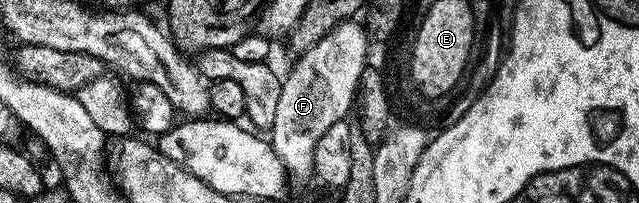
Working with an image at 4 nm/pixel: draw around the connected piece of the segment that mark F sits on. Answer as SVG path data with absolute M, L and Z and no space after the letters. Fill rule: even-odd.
M357 20L342 21L332 27L330 31L326 33L326 35L321 37L314 44L314 46L303 52L298 59L296 59L299 61L296 62L295 69L293 69L288 76L285 76L285 79L282 81L283 89L281 90L281 98L277 102L277 118L273 118L273 126L269 130L269 143L271 149L273 149L273 151L277 154L277 158L281 158L281 162L285 166L288 177L295 179L296 176L296 178L299 180L308 179L309 181L312 179L315 170L315 147L317 146L317 142L321 142L321 138L331 129L333 122L347 120L349 116L347 111L349 111L350 108L352 111L353 105L356 103L359 79L361 78L364 68L368 67L369 64L369 60L367 60L367 50L369 46L371 47L369 37L364 25L360 21L359 23L357 23Z

